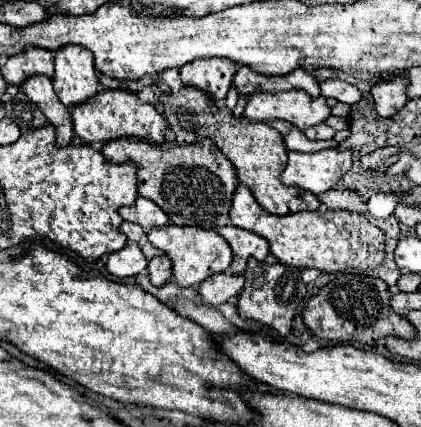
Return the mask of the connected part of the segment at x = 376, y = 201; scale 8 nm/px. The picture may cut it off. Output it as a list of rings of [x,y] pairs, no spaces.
[[[377,193],[369,199],[369,211],[375,217],[389,217],[397,207],[397,195],[395,193]]]

